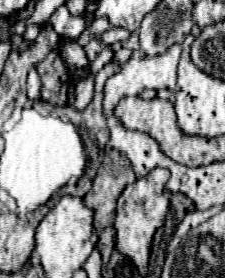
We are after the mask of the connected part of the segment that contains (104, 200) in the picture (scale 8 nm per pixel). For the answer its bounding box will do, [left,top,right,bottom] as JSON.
[83,152,135,230]

